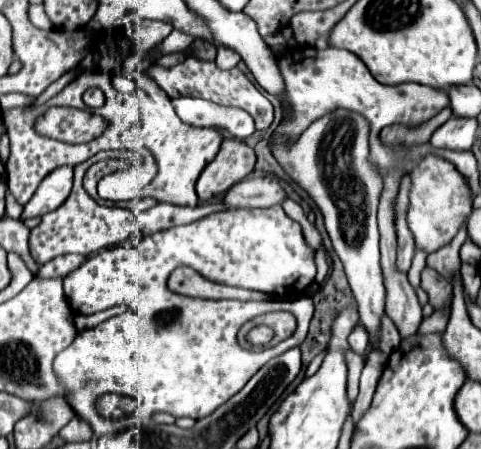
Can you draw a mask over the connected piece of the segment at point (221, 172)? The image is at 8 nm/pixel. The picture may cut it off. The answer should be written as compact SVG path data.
M223 139L217 157L201 172L196 182L196 193L201 201L209 201L225 193L231 185L245 179L255 167L255 151L237 139Z

